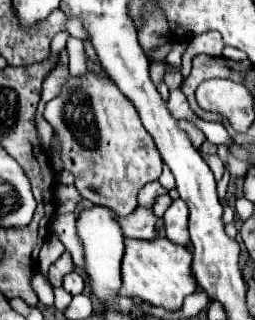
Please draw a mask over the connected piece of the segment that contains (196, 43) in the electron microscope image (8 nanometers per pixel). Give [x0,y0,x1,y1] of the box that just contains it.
[181,31,225,75]

